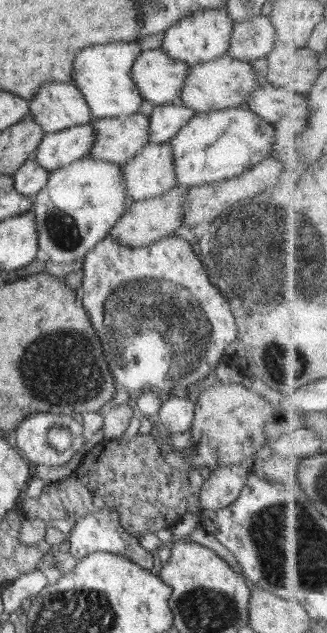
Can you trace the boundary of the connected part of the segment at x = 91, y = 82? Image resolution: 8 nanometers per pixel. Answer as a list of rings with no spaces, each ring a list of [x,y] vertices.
[[[138,41],[106,43],[104,46],[84,48],[74,60],[71,81],[84,96],[91,115],[96,118],[114,118],[138,113],[144,98],[132,83],[132,63],[142,52]]]

